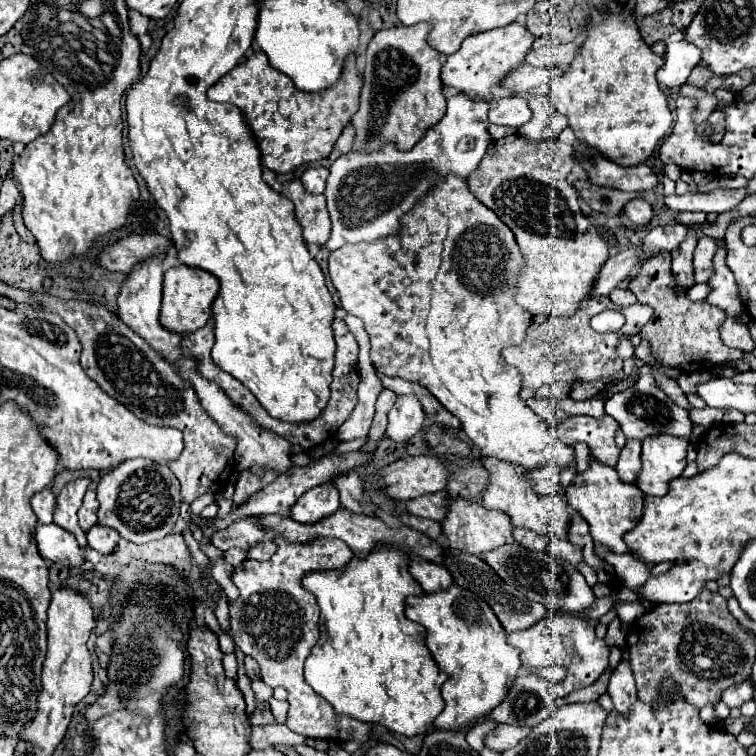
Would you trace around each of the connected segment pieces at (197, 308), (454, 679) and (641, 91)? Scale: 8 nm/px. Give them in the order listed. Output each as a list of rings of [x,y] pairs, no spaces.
[[[174,266],[164,274],[164,296],[160,310],[160,324],[172,332],[190,334],[202,328],[210,318],[210,308],[220,290],[220,282],[206,270],[190,268],[190,266]]]
[[[414,558],[410,572],[424,592],[436,592],[406,600],[406,618],[420,622],[426,628],[424,644],[438,668],[448,674],[448,680],[442,684],[446,708],[434,720],[434,726],[440,730],[470,728],[478,718],[488,716],[506,698],[510,684],[522,666],[520,650],[506,642],[506,632],[500,620],[484,600],[464,588],[452,586],[452,576],[444,566],[424,558]]]
[[[608,14],[602,22],[590,22],[586,28],[586,42],[578,50],[570,70],[556,84],[554,108],[568,118],[570,128],[582,144],[596,148],[618,166],[644,164],[672,128],[666,96],[654,76],[662,66],[662,58],[640,38],[632,14]]]

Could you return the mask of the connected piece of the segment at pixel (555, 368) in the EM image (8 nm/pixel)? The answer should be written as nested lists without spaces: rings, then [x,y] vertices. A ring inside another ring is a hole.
[[[592,296],[590,300],[586,300],[586,304],[582,304],[582,308],[578,308],[578,312],[572,318],[550,316],[542,324],[532,322],[528,328],[528,336],[522,344],[504,348],[502,350],[504,360],[514,368],[518,368],[518,372],[522,374],[522,388],[538,390],[540,386],[554,382],[576,384],[576,382],[594,382],[594,380],[616,376],[622,370],[622,360],[618,360],[614,354],[616,344],[622,340],[622,336],[640,332],[640,328],[650,320],[652,308],[646,308],[642,304],[626,306],[620,310],[626,316],[626,324],[620,328],[620,332],[598,334],[590,328],[590,318],[608,308],[614,308],[608,296]]]

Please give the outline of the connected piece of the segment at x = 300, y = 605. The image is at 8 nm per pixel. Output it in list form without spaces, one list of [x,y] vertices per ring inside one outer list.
[[[274,536],[274,544],[278,546],[276,554],[268,562],[260,560],[244,560],[240,566],[234,568],[232,580],[240,590],[240,598],[230,606],[230,624],[234,630],[234,640],[242,648],[242,652],[250,654],[258,664],[260,664],[260,678],[276,688],[284,686],[288,690],[288,718],[286,726],[298,734],[304,734],[308,738],[322,738],[322,740],[354,740],[354,742],[366,742],[372,736],[372,726],[348,716],[338,716],[332,712],[332,706],[318,696],[312,686],[304,678],[304,660],[310,654],[310,648],[318,642],[320,630],[318,630],[318,604],[310,592],[306,592],[300,584],[300,576],[304,576],[310,570],[332,570],[332,568],[342,568],[352,558],[352,550],[346,546],[346,542],[338,538],[314,538],[304,544],[294,544],[282,536]]]

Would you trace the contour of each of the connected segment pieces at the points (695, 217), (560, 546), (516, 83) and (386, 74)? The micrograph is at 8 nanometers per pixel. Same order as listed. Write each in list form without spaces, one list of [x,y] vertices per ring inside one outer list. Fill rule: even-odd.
[[[676,212],[674,220],[682,222],[682,224],[698,224],[698,222],[706,220],[706,212]]]
[[[550,538],[548,542],[548,552],[560,560],[570,562],[572,566],[578,566],[584,558],[582,558],[582,550],[574,548],[574,544],[570,544],[568,540],[558,540],[558,538]]]
[[[530,64],[518,66],[510,76],[506,76],[506,88],[510,94],[526,94],[528,90],[540,86],[540,82],[548,80],[548,68],[536,68]]]
[[[426,22],[414,24],[414,26],[394,26],[388,30],[376,32],[376,36],[370,40],[366,48],[366,68],[364,68],[364,86],[360,92],[360,108],[352,116],[352,126],[356,128],[356,140],[354,150],[378,150],[386,142],[396,142],[398,148],[410,150],[412,144],[416,144],[424,130],[436,124],[444,112],[446,112],[446,98],[442,94],[442,80],[440,80],[440,52],[436,52],[428,42],[426,36],[430,34],[432,26]],[[378,96],[384,98],[386,114],[378,120]]]

